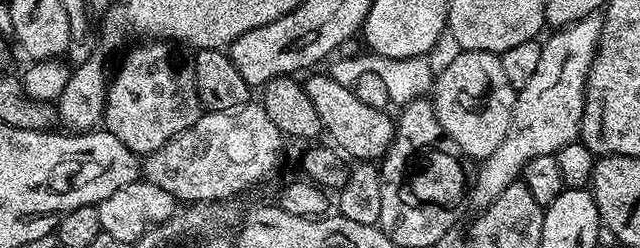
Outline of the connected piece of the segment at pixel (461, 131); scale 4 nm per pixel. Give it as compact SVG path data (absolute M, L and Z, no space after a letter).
M467 49L456 55L446 63L442 73L440 70L436 74L431 94L433 114L439 119L442 134L448 140L450 137L466 158L474 157L474 162L480 163L503 143L503 135L511 127L517 94L511 83L507 83L507 75L503 75L498 54Z

